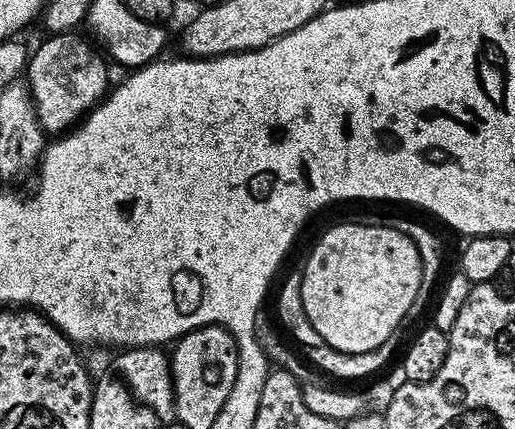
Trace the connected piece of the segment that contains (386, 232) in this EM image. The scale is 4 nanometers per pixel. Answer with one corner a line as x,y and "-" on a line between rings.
342,222
339,226
334,226
331,230
326,230
318,238
318,243
310,250
310,255
306,258
306,266
301,267
302,272
302,299
304,300
304,312
308,312
308,320
312,320
312,328
320,332
325,345
336,348
345,354
359,354
368,352
380,344
391,341
395,336
394,329
406,318
406,313
414,310
416,292
420,292
420,280
422,279
422,261
420,252
416,252
416,244
403,232
401,228
394,230
390,226
365,226
362,222

